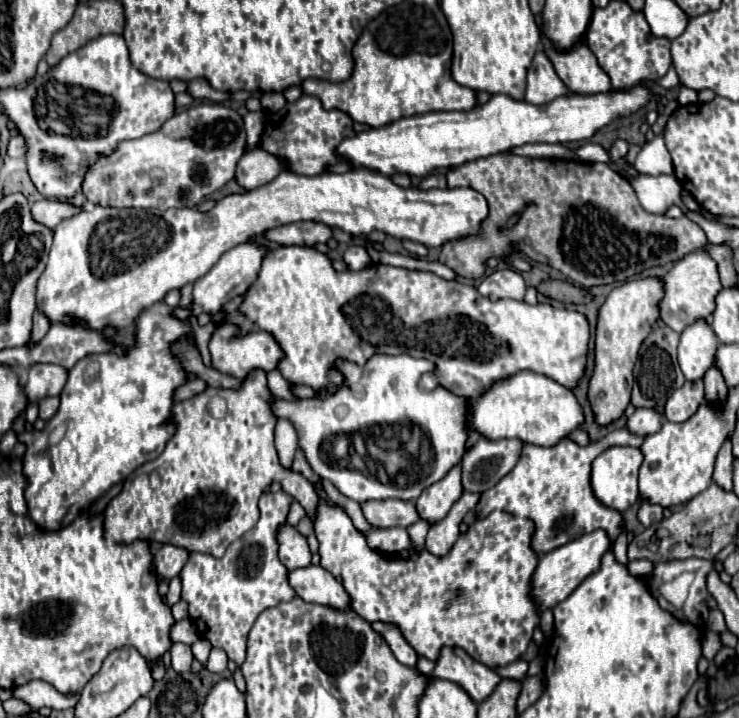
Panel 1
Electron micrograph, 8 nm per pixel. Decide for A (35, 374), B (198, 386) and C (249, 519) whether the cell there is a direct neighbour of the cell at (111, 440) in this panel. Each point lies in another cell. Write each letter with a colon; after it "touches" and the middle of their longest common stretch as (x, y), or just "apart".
A: touches (65, 383)
B: touches (179, 387)
C: touches (163, 448)

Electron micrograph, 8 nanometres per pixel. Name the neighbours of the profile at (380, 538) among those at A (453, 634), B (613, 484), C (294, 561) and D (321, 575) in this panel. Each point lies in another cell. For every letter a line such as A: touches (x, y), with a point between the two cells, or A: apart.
A: touches (377, 549)
B: apart
C: apart
D: apart

